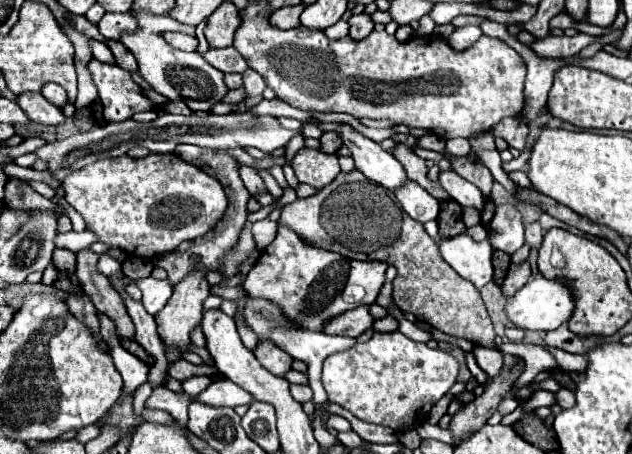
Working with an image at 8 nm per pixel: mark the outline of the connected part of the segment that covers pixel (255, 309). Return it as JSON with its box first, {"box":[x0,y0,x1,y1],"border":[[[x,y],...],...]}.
{"box":[243,298,355,406],"border":[[[249,298],[245,300],[245,308],[243,308],[243,322],[245,326],[249,326],[257,338],[261,342],[271,342],[273,346],[277,346],[279,350],[285,350],[291,358],[295,360],[301,360],[307,364],[307,370],[309,370],[309,386],[313,388],[313,404],[315,406],[323,406],[327,402],[327,394],[319,382],[321,378],[321,364],[323,360],[333,354],[333,352],[339,352],[339,350],[345,350],[345,348],[351,348],[355,344],[353,338],[341,338],[341,336],[327,336],[323,332],[309,332],[309,330],[303,330],[303,328],[297,328],[281,310],[281,306],[269,302],[269,300],[263,300],[263,298]]]}

